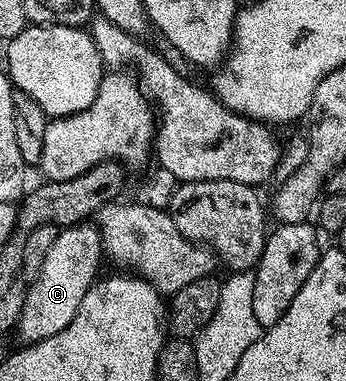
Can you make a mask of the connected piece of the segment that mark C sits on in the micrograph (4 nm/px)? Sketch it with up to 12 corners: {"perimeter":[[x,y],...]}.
{"perimeter":[[64,226],[27,288],[24,344],[77,317],[104,259],[98,226]]}

